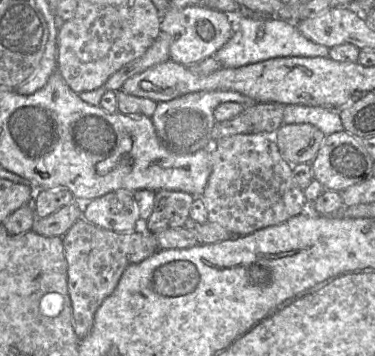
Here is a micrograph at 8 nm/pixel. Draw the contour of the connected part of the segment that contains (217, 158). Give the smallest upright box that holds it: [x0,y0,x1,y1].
[201,134,307,236]

